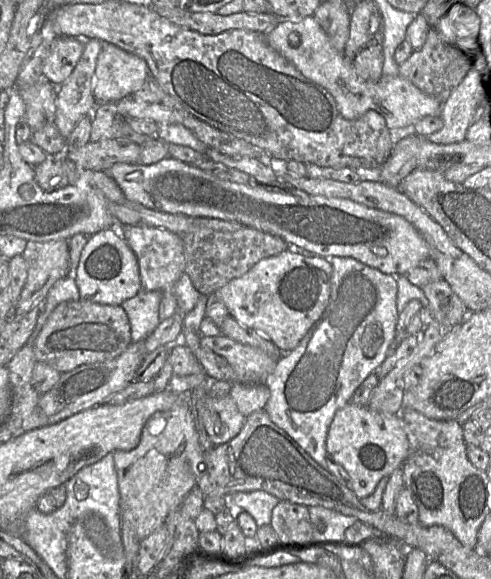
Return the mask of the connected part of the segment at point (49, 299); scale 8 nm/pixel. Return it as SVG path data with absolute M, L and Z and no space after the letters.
M67 275L56 282L40 303L40 313L38 315L34 331L26 344L31 344L34 346L34 342L43 328L43 325L53 310L60 303L66 301L76 301L79 299L79 290L72 275Z

